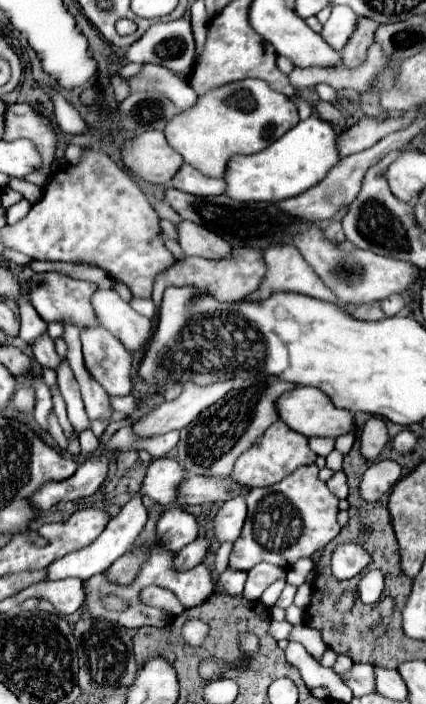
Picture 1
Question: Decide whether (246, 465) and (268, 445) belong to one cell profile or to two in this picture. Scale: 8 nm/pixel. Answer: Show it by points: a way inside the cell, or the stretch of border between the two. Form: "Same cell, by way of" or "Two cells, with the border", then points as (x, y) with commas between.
Same cell, by way of (259, 455)

